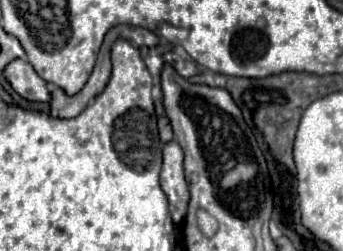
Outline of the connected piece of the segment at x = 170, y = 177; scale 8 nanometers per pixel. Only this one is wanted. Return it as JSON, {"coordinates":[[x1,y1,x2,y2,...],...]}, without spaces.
{"coordinates":[[168,141,162,147,162,155,164,155,164,165,160,173,160,185,170,201,172,219,176,225,180,225,184,221,188,199,190,199,188,185,184,181,184,169,182,169,184,153,176,141]]}

